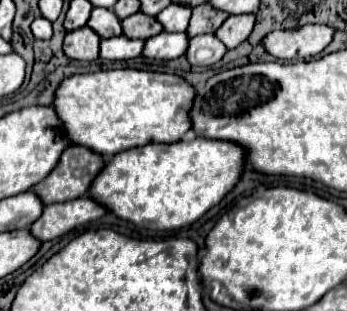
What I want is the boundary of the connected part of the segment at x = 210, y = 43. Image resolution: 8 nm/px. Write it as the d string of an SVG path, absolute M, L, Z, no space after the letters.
M208 33L208 35L192 37L192 39L190 39L190 47L188 47L188 61L190 61L192 65L198 65L194 53L196 53L196 49L200 49L200 47L210 47L210 49L214 51L214 55L210 57L210 65L212 65L212 63L218 63L218 61L224 57L224 53L228 51L226 45L224 45L216 35L210 35L210 33Z

